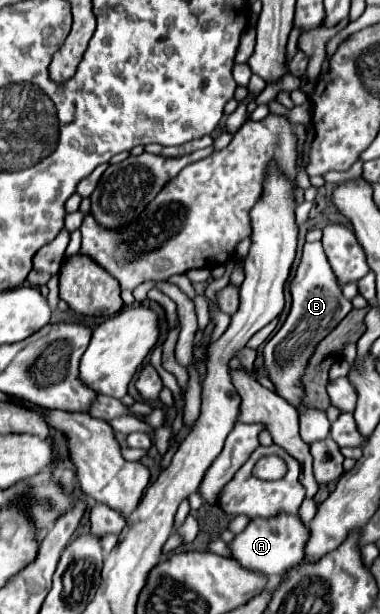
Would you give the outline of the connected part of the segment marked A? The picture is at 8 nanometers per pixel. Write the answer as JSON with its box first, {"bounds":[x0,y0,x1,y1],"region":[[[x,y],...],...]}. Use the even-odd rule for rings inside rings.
{"bounds":[229,515,307,579],"region":[[[275,515],[275,519],[253,519],[243,533],[229,545],[233,559],[251,571],[265,573],[269,579],[279,579],[287,569],[303,563],[303,543],[307,543],[307,525],[299,515]]]}

